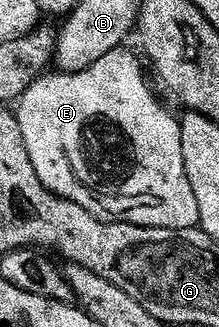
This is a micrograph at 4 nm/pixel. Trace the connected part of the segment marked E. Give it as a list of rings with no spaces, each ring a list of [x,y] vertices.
[[[127,50],[105,53],[84,71],[44,74],[21,96],[17,114],[29,161],[33,161],[37,177],[55,195],[89,209],[98,219],[161,229],[199,227],[197,197],[185,173],[185,157],[181,153],[180,120],[163,108],[147,84],[138,57]]]

